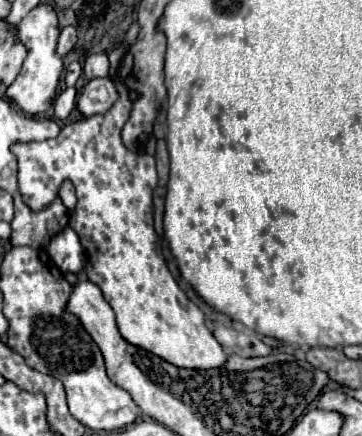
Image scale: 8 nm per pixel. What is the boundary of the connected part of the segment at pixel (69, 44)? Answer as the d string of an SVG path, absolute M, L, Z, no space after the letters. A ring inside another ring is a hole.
M65 26L61 30L61 36L59 36L59 44L57 44L57 54L59 56L65 56L69 50L73 50L77 42L77 30L73 26Z

